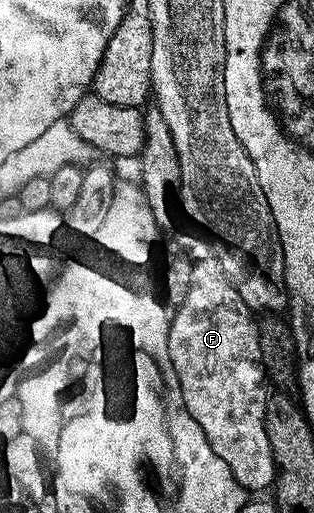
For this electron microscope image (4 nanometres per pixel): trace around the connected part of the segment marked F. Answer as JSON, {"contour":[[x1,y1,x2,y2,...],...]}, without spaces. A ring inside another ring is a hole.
{"contour":[[205,256,194,261,188,299,173,310,168,335,168,355,179,375,188,415,202,422,203,428,210,433,214,448,226,458,227,465,238,474,239,481,256,486,258,491,269,490,274,484,274,463,272,447,268,447,268,435,264,431,268,378,262,369,258,321,244,299,240,299,240,291,232,287,222,264,213,256]]}

